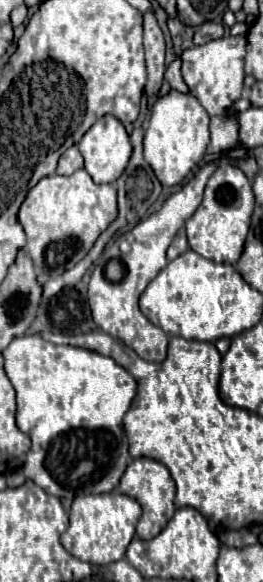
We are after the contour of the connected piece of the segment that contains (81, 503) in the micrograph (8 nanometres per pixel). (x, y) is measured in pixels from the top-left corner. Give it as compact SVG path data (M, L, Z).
M117 492L83 494L73 500L69 512L69 528L61 534L61 544L75 558L89 564L105 566L125 556L127 546L135 538L135 528L139 518L141 518L141 506L125 494Z

